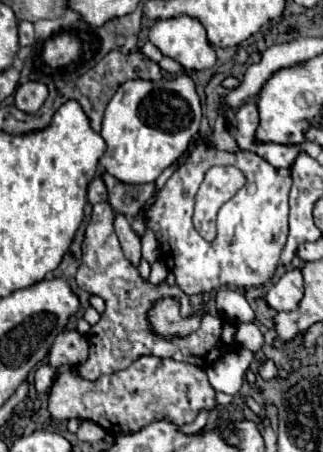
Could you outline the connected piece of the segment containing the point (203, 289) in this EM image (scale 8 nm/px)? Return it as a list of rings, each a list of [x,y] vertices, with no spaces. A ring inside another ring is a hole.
[[[199,145],[185,165],[181,165],[165,187],[159,193],[157,203],[147,211],[147,225],[153,227],[159,239],[159,251],[175,273],[177,283],[185,293],[191,295],[191,302],[200,310],[191,318],[183,318],[180,314],[180,304],[177,297],[161,297],[157,299],[149,311],[147,321],[151,333],[156,333],[164,339],[173,336],[187,337],[198,327],[201,316],[207,311],[209,293],[219,287],[261,287],[265,285],[277,265],[279,253],[287,241],[287,215],[289,215],[289,189],[291,189],[291,171],[277,169],[269,165],[265,159],[251,151],[219,151],[211,145]],[[213,165],[233,165],[241,169],[247,177],[247,183],[219,209],[217,215],[217,239],[213,243],[205,241],[193,227],[193,205],[203,175]]]

